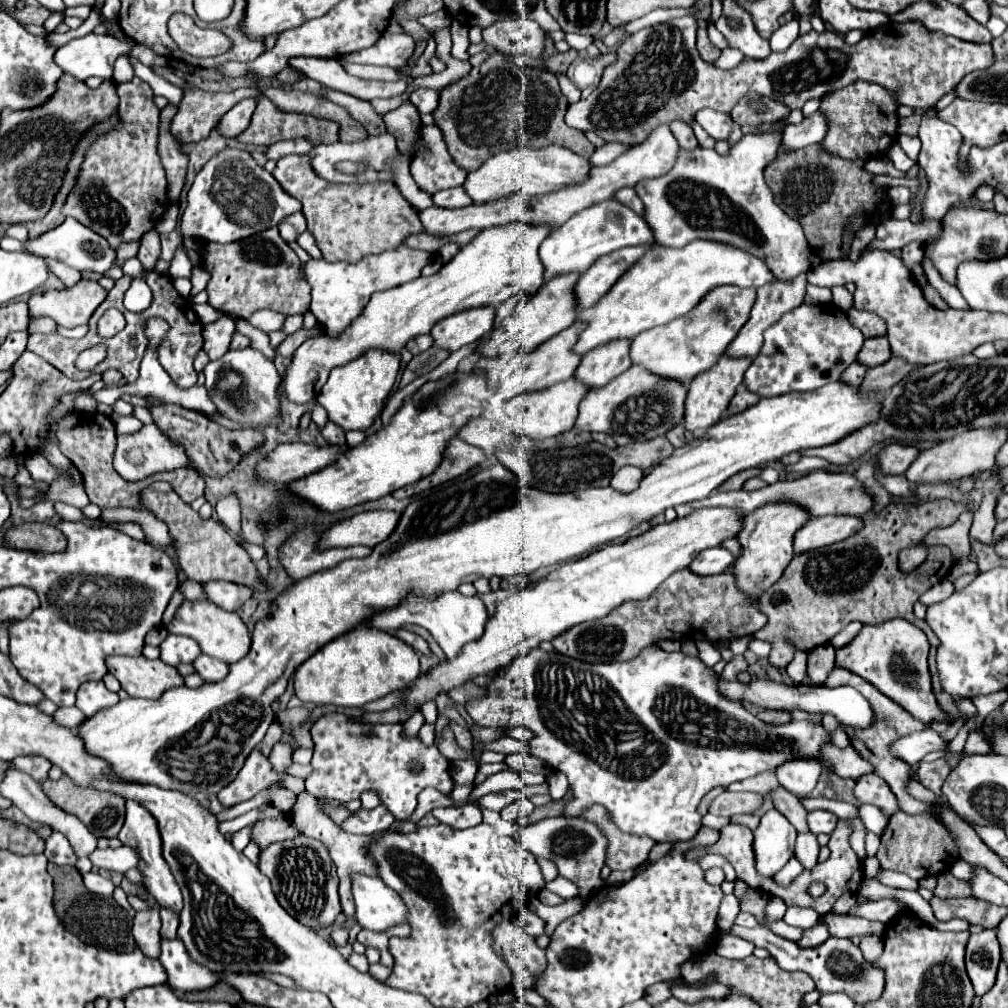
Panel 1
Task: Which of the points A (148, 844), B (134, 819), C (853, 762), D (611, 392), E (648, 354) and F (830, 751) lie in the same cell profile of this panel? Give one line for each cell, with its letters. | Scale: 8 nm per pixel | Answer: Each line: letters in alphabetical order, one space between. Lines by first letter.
A B
C F
D
E

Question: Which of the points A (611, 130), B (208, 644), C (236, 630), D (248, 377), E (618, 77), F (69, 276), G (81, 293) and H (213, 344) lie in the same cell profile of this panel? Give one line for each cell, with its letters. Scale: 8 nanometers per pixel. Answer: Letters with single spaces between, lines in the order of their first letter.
A E
B C
D
F
G
H

